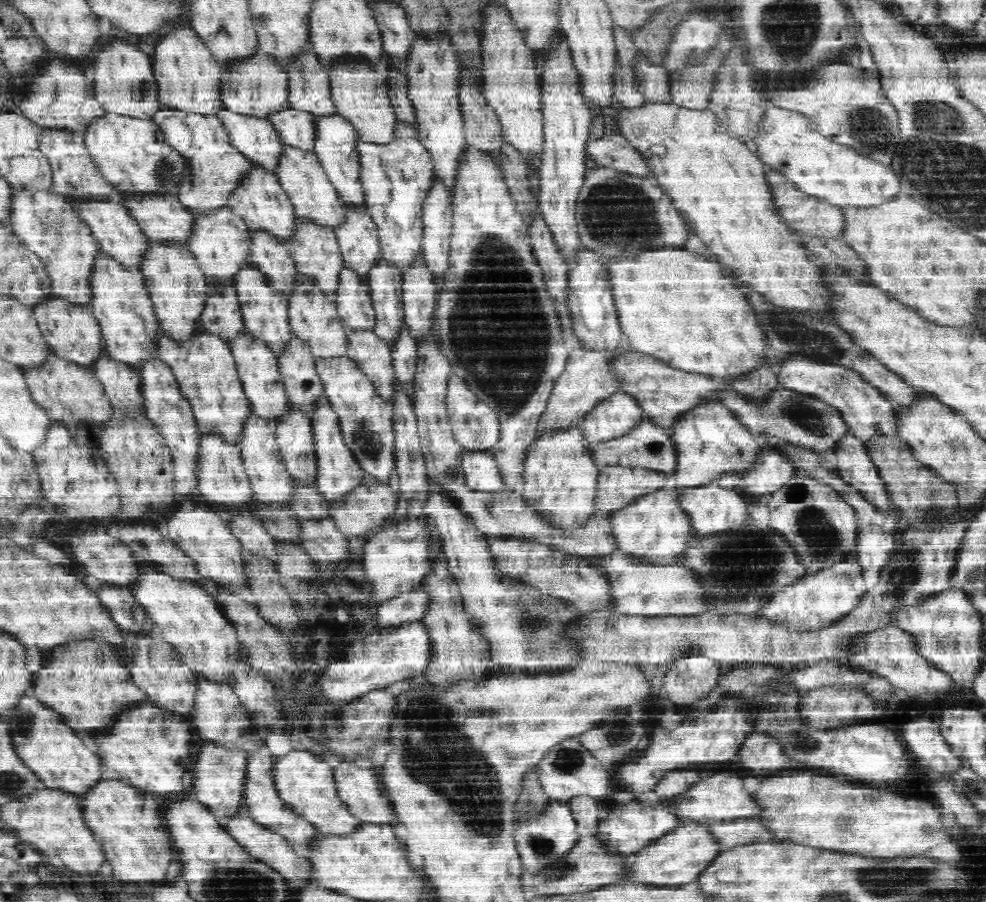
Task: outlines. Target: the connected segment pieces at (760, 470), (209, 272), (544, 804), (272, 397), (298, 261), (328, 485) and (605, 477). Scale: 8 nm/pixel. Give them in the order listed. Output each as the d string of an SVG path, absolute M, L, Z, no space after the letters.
M765 447L762 460L756 464L756 468L742 475L746 486L741 491L756 500L759 496L771 494L786 484L794 470L775 450Z
M229 206L210 216L197 216L188 251L196 257L206 275L205 281L213 293L222 294L226 289L232 289L236 284L236 276L242 270L252 267L252 238L254 234L244 219Z
M534 763L528 767L528 772L524 772L520 778L520 792L516 796L516 802L514 802L511 811L514 830L515 825L524 822L524 820L544 816L554 802L550 794L546 793L541 775L540 764Z
M249 335L228 343L234 351L238 374L244 385L244 392L252 403L253 414L258 415L269 426L276 426L280 418L285 418L286 414L294 411L286 394L285 383L281 380L279 358L262 341Z
M298 220L298 232L294 240L287 245L287 249L295 262L298 274L306 276L330 299L336 298L340 289L340 274L346 266L335 229Z
M329 405L320 406L312 417L316 457L318 457L318 484L316 488L329 501L338 501L362 484L366 470L354 456L353 450L345 443L338 415Z
M606 465L600 469L595 508L614 513L656 489L668 486L669 474L642 467Z

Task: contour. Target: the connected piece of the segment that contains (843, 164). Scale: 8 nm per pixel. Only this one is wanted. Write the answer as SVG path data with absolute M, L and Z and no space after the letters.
M773 106L762 120L762 134L754 140L757 145L755 152L766 164L773 169L788 175L795 185L806 194L823 198L827 203L842 208L868 208L891 201L901 194L902 183L890 164L874 159L872 155L862 154L856 147L834 141L830 136L820 133L814 122L805 114L779 106Z

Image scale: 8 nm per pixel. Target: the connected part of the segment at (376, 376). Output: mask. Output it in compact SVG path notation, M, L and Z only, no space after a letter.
M373 331L351 332L348 357L369 377L376 392L388 403L396 398L398 381L389 346Z

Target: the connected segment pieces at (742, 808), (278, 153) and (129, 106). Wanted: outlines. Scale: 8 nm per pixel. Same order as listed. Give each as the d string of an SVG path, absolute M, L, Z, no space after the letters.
M716 772L712 776L702 777L686 794L682 795L674 806L674 812L688 820L698 822L720 822L749 817L758 817L764 813L765 806L757 794L746 788L746 776L740 772Z
M228 110L217 114L230 137L230 143L244 153L257 168L278 175L280 160L286 154L286 148L274 125L264 118L250 118Z
M114 44L100 51L95 62L95 98L106 112L152 121L154 113L164 108L159 102L151 56L128 44Z

